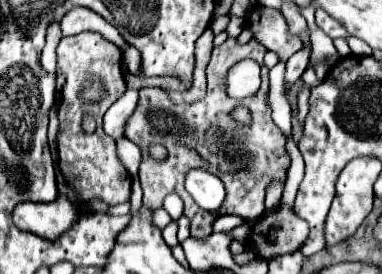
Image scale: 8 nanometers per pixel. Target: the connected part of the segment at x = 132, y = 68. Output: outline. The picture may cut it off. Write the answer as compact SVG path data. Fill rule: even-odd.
M129 47L129 51L125 53L125 57L127 57L127 71L131 75L139 75L139 65L141 65L139 51L135 51L135 47Z

